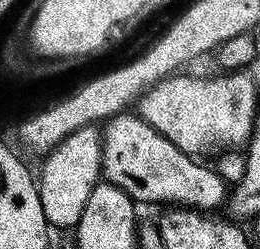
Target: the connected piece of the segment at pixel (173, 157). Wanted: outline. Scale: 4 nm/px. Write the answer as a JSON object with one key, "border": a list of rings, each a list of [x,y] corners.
{"border":[[[132,111],[120,112],[104,121],[101,137],[101,171],[104,179],[119,186],[119,190],[123,190],[132,200],[142,205],[168,205],[172,202],[174,205],[206,214],[217,210],[213,208],[220,204],[222,207],[227,200],[227,181],[216,167],[208,168],[207,165],[200,164],[201,162],[175,146],[142,116]]]}

